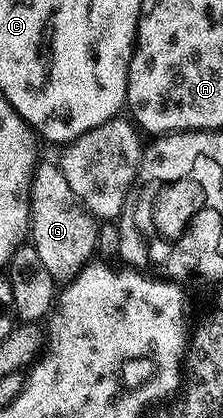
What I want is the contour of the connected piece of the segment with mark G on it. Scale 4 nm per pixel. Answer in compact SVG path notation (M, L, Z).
M41 160L37 164L30 183L30 211L30 244L38 251L42 263L56 282L71 281L82 266L93 260L97 252L98 221L76 198L74 191L70 191L70 183L66 183L66 175L62 175L55 160Z

